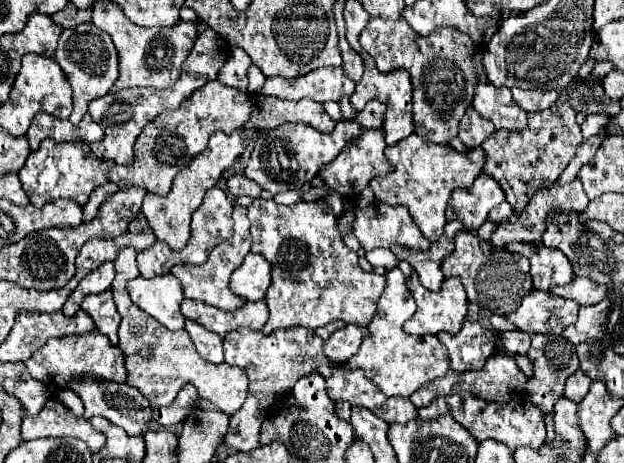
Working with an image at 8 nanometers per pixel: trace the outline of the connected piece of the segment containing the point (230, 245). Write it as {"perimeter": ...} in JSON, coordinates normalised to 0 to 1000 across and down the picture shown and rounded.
{"perimeter":[[[377,449],[373,454],[373,510],[367,518],[361,518],[357,527],[351,527],[332,557],[329,570],[322,575],[300,575],[300,570],[284,570],[274,579],[274,592],[293,613],[293,631],[296,631],[296,644],[313,644],[313,648],[325,648],[329,657],[338,657],[351,670],[377,670],[383,665],[389,652],[389,644],[377,639],[370,626],[367,626],[367,596],[370,587],[389,566],[389,557],[396,553],[399,536],[402,536],[402,505],[399,505],[399,475],[396,475],[396,449]]]}

